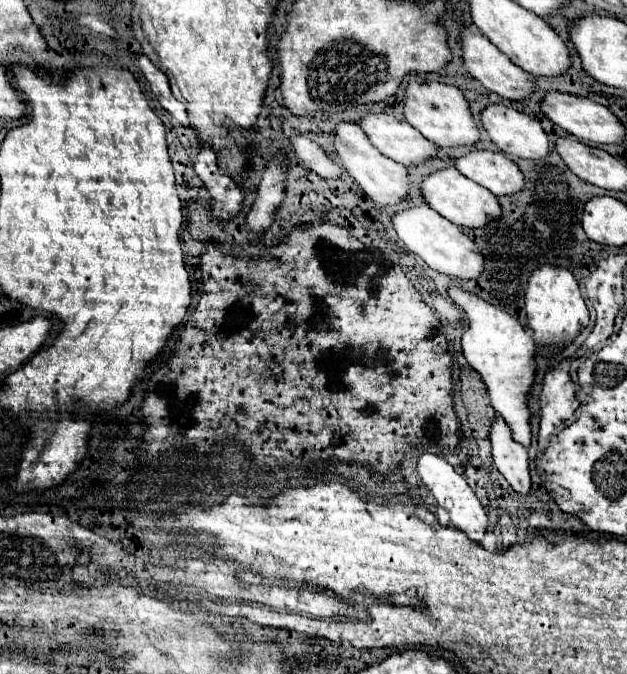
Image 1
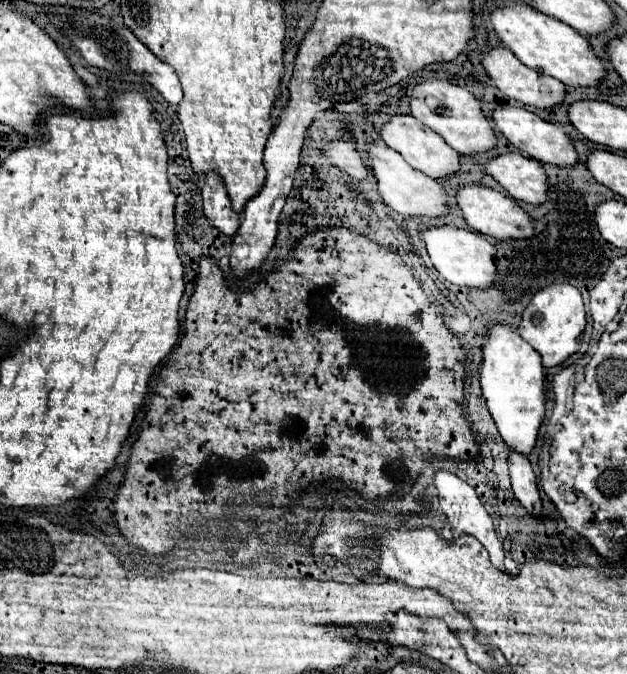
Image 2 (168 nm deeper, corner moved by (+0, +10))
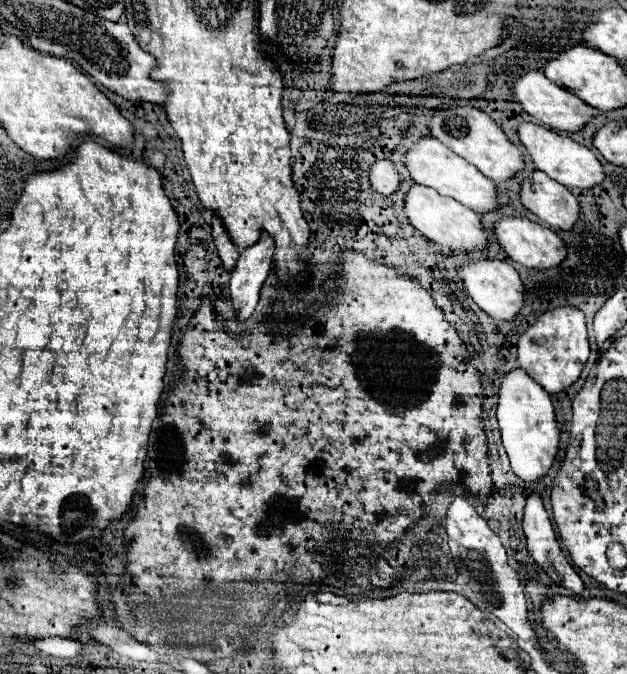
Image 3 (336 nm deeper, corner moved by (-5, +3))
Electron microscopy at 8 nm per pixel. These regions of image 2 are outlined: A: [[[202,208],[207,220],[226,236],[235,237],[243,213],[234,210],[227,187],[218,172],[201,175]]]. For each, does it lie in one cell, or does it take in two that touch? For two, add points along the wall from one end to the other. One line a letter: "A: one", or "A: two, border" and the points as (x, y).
A: one

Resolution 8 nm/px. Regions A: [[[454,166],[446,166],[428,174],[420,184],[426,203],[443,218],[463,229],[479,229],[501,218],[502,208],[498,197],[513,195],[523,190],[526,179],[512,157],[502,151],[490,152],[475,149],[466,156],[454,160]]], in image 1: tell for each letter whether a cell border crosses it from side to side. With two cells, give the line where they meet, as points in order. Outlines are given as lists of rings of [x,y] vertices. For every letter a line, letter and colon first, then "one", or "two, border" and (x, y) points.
A: two, border (453, 167), (456, 167), (467, 178), (486, 187), (497, 197)

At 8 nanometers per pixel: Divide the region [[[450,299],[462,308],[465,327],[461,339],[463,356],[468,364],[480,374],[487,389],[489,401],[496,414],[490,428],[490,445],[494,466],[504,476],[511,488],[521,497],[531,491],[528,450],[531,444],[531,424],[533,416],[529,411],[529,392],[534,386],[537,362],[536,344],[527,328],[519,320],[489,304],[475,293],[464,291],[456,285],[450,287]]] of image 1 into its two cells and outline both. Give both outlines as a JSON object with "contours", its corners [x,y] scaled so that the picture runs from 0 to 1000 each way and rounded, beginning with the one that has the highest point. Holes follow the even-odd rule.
{"contours":[[[[727,423],[718,426],[718,444],[737,457],[742,485],[735,503],[738,528],[746,540],[766,555],[767,564],[777,577],[780,595],[791,616],[802,620],[810,636],[815,636],[815,650],[837,666],[847,659],[847,629],[850,617],[844,610],[844,582],[852,573],[856,537],[853,534],[855,510],[841,487],[828,475],[780,451],[758,435],[740,432]]],[[[791,616],[781,635],[781,660],[788,691],[804,706],[815,724],[831,737],[847,728],[842,668],[815,650],[815,636]]]]}

